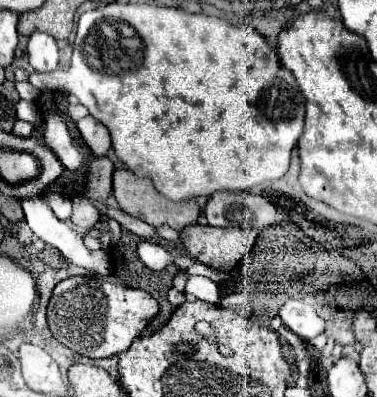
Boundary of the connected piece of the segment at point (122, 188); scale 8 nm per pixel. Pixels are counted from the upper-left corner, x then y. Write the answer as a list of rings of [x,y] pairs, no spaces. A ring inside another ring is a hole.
[[[117,169],[113,173],[113,195],[115,195],[119,207],[125,213],[129,213],[131,217],[137,217],[137,219],[141,219],[141,221],[145,221],[145,223],[149,223],[153,227],[169,225],[169,227],[181,231],[187,225],[195,225],[197,217],[201,213],[201,209],[199,209],[195,199],[187,199],[187,201],[179,201],[179,203],[163,199],[163,195],[159,195],[155,191],[155,187],[151,187],[151,179],[137,177],[135,173],[131,173],[127,169]],[[151,189],[153,189],[153,193],[151,193]]]

